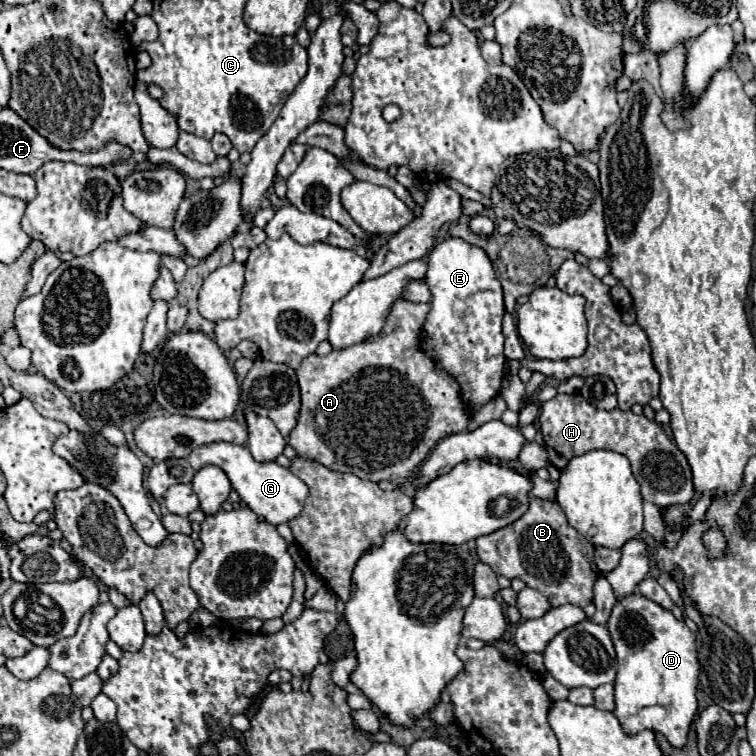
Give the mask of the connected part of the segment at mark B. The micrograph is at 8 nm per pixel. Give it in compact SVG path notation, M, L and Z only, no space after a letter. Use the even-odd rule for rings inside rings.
M531 498L529 510L513 524L477 538L477 556L489 564L497 576L519 578L529 588L547 596L553 606L575 604L585 608L593 602L593 584L599 576L595 568L595 548L567 524L565 512L553 500Z

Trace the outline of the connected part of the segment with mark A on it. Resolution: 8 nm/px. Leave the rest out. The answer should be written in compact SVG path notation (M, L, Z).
M399 300L393 304L383 332L349 348L333 350L327 356L311 354L297 368L297 382L301 388L301 412L297 426L287 442L297 450L297 456L319 462L329 470L349 472L363 480L389 480L403 484L415 468L427 458L429 450L449 434L467 430L469 416L463 412L459 400L459 386L445 372L441 372L423 352L419 352L419 336L429 304L415 304Z

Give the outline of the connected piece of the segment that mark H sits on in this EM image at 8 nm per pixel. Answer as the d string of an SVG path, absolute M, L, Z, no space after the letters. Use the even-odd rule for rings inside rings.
M557 394L555 398L541 404L539 428L549 452L549 460L559 470L563 470L571 458L603 448L629 458L633 476L641 486L643 500L653 502L659 508L667 508L687 504L695 496L687 458L683 452L679 452L679 448L675 448L665 430L645 416L637 416L631 410L623 412L619 408L607 412L591 406L579 394Z

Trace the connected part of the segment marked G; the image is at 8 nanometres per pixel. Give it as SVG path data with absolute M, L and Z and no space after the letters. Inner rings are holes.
M219 442L219 444L195 448L187 456L187 462L193 466L193 470L203 468L205 464L219 466L231 480L231 486L239 494L239 498L259 516L259 520L269 522L271 526L289 524L291 520L299 518L305 510L305 502L309 498L307 484L303 484L303 480L299 480L291 470L281 468L277 462L267 462L267 464L255 462L251 452L243 446Z

